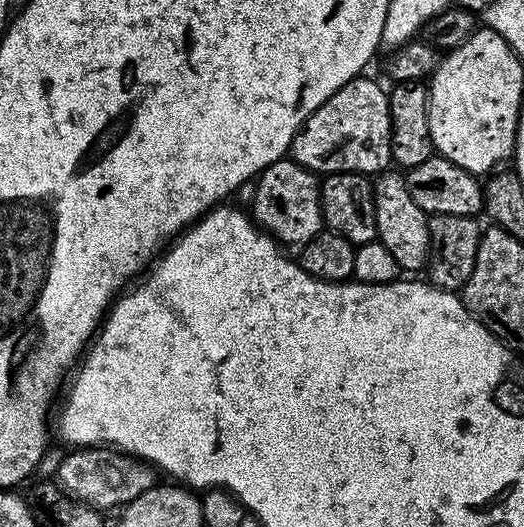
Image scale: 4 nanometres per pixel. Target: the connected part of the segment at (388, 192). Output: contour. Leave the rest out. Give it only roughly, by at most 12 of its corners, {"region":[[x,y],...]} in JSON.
{"region":[[404,176],[374,180],[377,238],[404,272],[428,264],[429,215]]}

